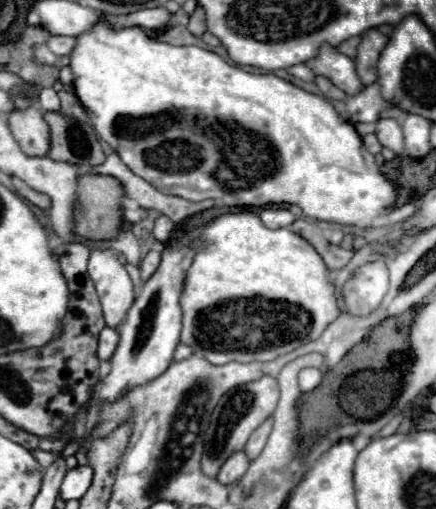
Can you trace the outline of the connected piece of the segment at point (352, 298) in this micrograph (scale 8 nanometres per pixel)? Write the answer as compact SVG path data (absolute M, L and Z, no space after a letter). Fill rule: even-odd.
M367 263L345 283L343 297L351 315L369 315L379 307L389 289L389 273L383 263Z

